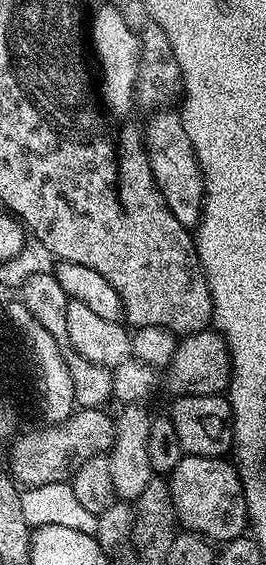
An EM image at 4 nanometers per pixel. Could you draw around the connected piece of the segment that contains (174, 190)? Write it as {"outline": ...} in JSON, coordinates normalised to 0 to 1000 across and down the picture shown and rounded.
{"outline":[[[632,193],[590,202],[549,218],[538,234],[541,260],[556,267],[556,290],[586,322],[586,333],[609,342],[639,377],[688,398],[722,405],[752,393],[752,375],[767,372],[767,308],[729,271],[729,257],[714,257],[714,242],[699,242],[688,209]]]}

